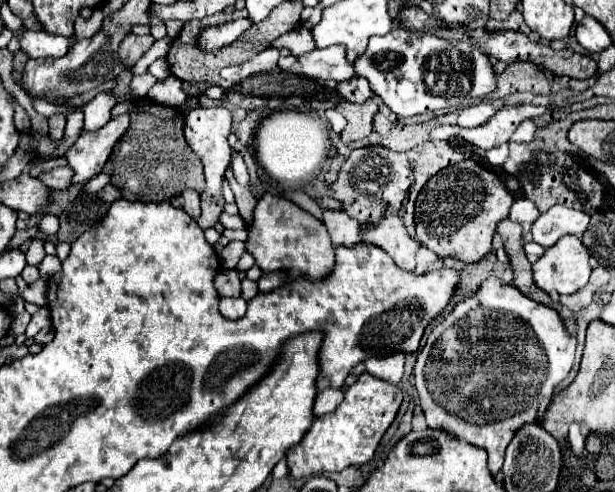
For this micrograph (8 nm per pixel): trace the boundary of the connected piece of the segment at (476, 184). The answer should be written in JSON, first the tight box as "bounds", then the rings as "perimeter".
{"bounds":[416,160,514,262],"perimeter":[[[474,160],[440,170],[426,182],[416,200],[416,234],[422,246],[440,258],[458,258],[462,262],[478,262],[490,252],[492,236],[500,220],[510,212],[514,198],[500,178]]]}

